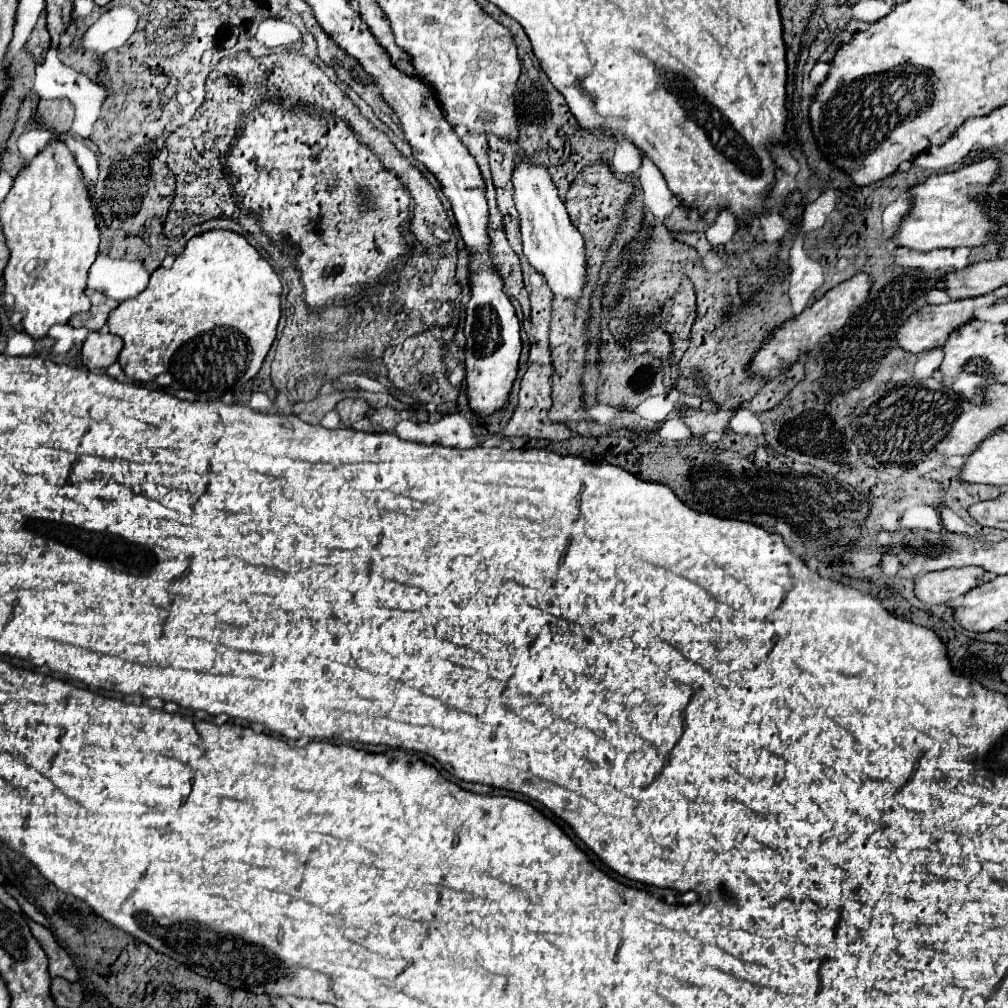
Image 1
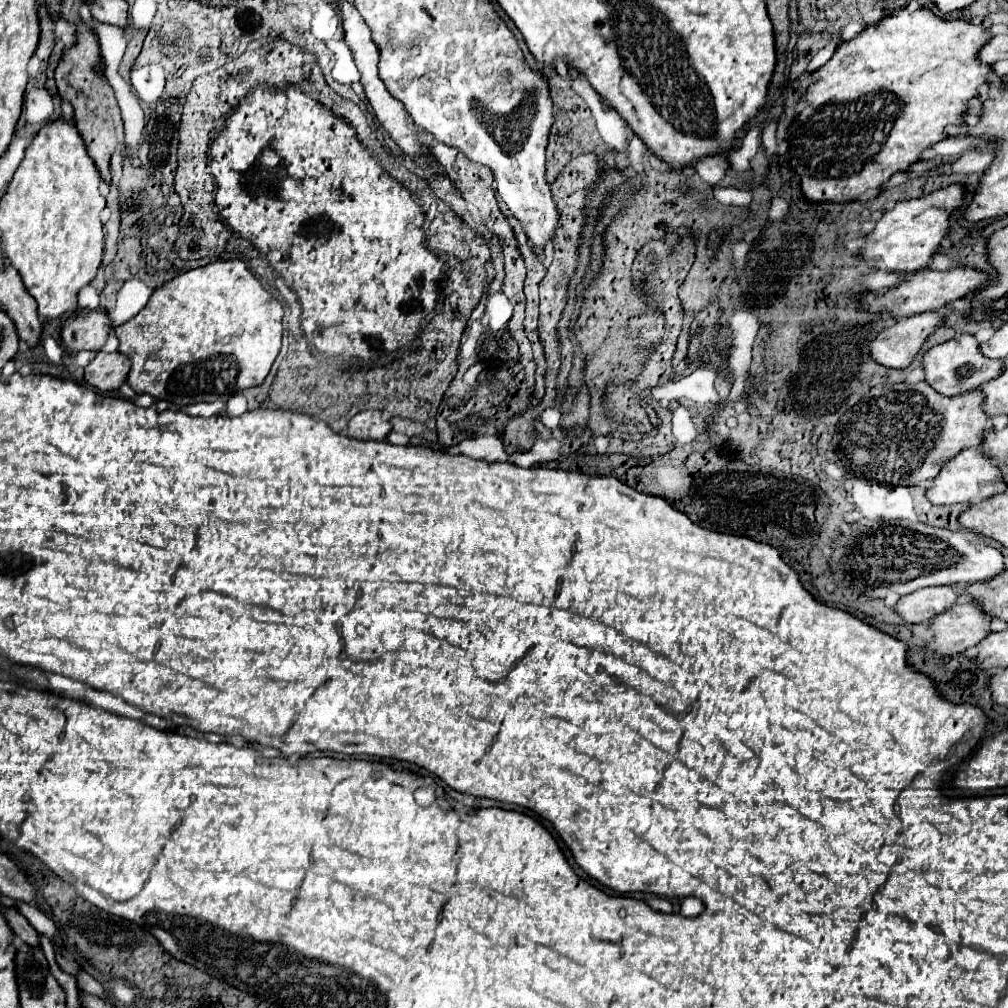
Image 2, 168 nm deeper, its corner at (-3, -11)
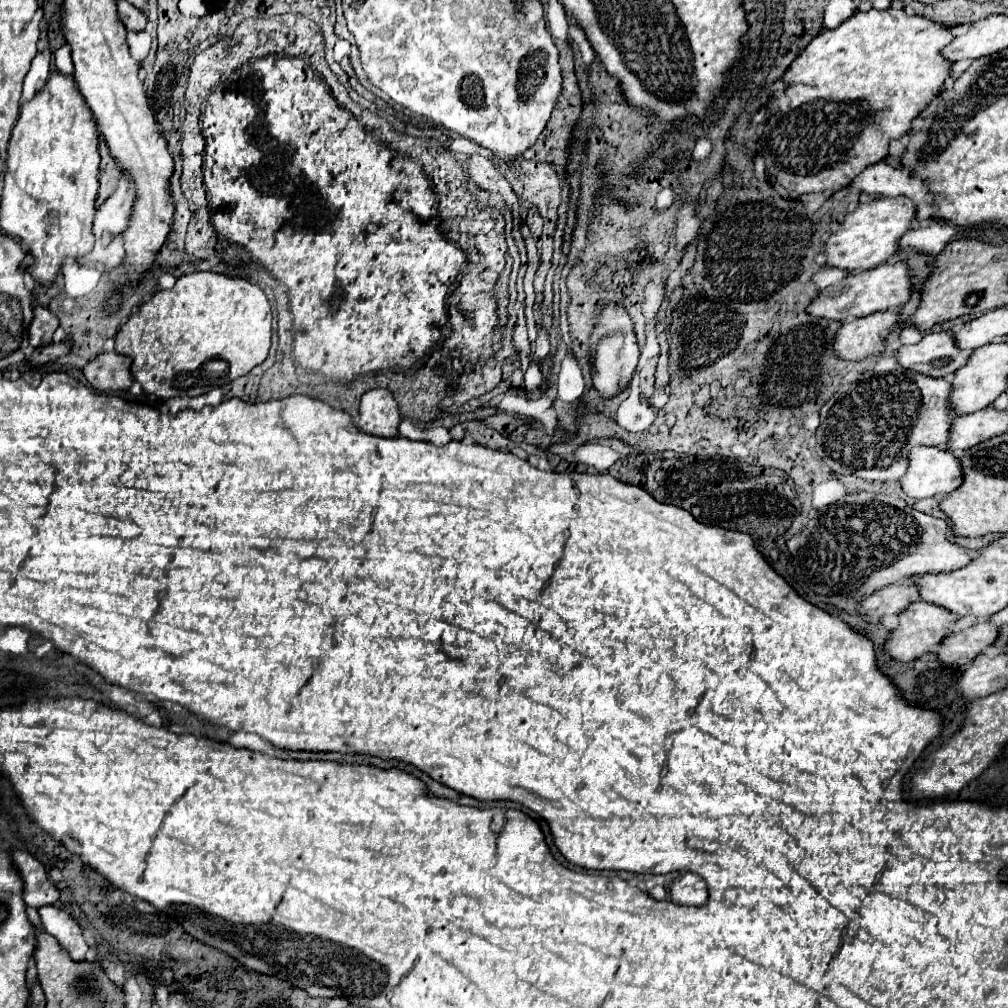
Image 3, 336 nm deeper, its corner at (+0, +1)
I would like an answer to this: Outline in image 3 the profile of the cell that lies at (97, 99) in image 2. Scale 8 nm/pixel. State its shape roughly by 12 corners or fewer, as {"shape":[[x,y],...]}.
{"shape":[[100,136],[100,190],[98,206],[116,188],[120,174],[104,138]]}

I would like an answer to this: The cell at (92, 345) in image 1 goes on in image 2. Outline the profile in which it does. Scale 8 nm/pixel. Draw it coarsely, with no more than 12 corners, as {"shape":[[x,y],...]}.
{"shape":[[99,352],[85,368],[85,382],[119,390],[131,360],[119,352]]}

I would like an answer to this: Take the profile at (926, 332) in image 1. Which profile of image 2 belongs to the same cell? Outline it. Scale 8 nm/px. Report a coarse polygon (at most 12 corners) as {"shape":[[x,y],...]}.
{"shape":[[933,312],[901,318],[871,340],[873,360],[907,368],[937,330]]}

